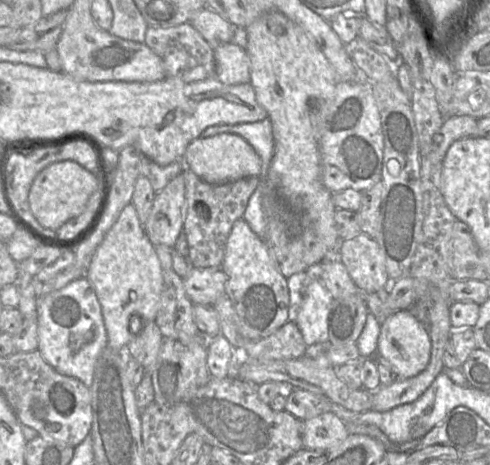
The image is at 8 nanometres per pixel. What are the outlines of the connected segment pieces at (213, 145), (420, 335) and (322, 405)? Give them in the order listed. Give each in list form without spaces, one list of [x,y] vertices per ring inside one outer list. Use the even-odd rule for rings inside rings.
[[[219,134],[209,138],[197,138],[187,147],[183,156],[185,168],[210,185],[235,182],[245,178],[259,178],[261,159],[243,138],[233,134]]]
[[[408,310],[393,313],[381,324],[377,351],[380,358],[391,366],[398,379],[416,376],[427,367],[431,357],[431,341],[427,325]]]
[[[294,388],[287,397],[284,410],[305,421],[330,411],[331,405],[332,401],[326,396]]]

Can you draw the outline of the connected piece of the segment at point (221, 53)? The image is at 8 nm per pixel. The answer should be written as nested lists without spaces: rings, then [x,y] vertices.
[[[232,42],[214,49],[215,76],[225,85],[250,82],[250,59],[246,49]]]

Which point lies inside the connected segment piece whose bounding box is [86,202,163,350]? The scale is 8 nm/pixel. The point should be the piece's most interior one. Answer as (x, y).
(125, 271)

